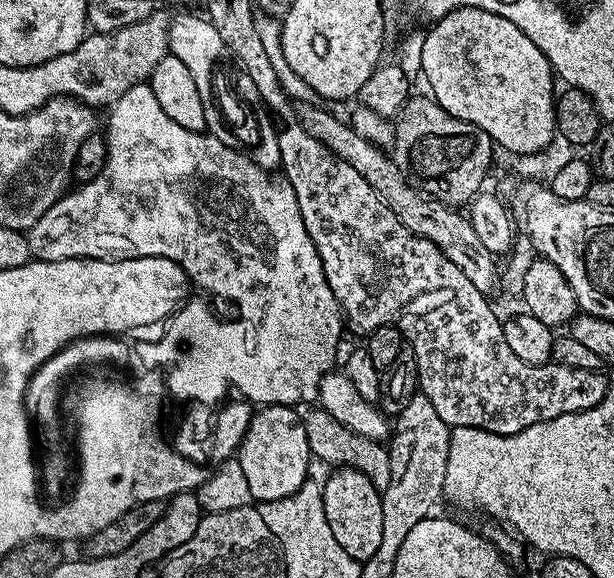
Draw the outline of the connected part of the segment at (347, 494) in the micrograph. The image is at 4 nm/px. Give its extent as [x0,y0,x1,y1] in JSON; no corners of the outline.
[322,467,382,561]

